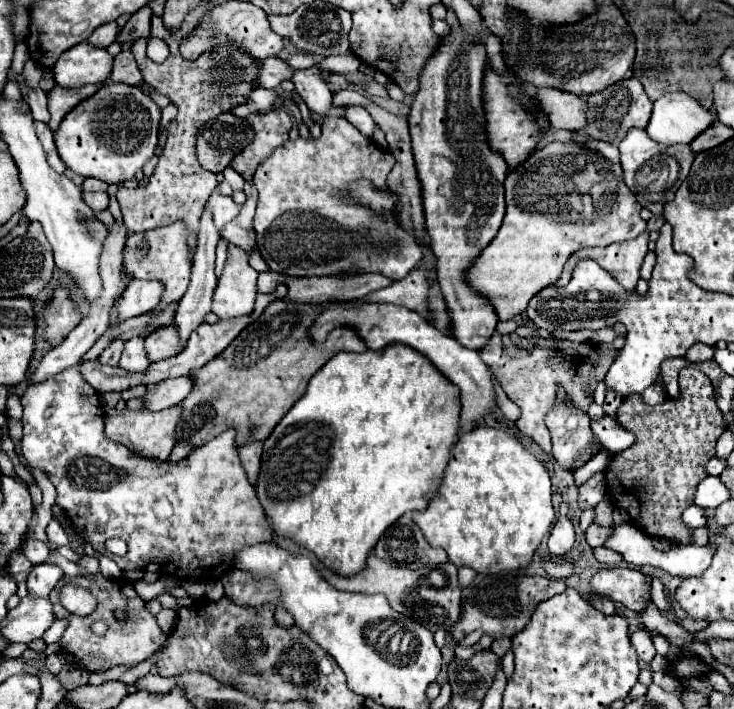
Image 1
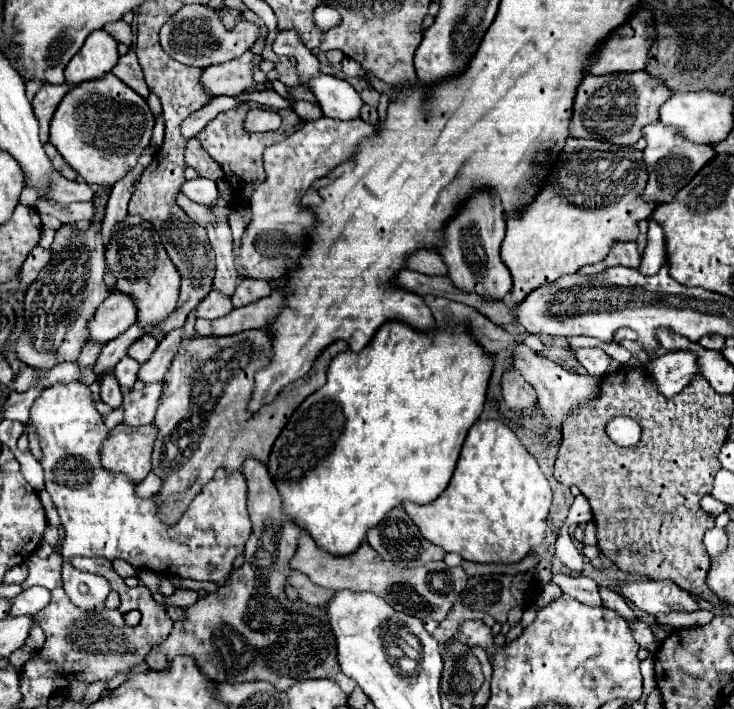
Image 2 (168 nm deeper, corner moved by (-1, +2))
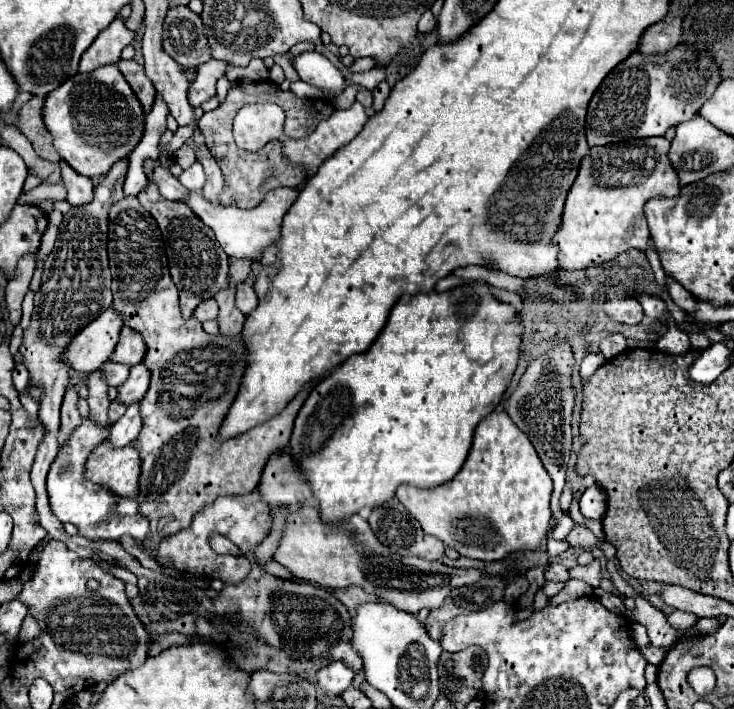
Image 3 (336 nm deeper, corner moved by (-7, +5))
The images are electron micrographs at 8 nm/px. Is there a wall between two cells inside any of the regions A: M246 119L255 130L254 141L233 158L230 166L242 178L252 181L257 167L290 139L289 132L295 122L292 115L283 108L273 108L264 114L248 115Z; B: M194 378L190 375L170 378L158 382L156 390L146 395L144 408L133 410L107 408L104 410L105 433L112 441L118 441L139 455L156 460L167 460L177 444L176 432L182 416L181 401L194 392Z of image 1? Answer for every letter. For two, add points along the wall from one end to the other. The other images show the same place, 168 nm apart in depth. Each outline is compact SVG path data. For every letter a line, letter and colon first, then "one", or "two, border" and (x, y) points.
A: one
B: two, border (179, 405), (175, 404), (162, 409), (144, 408)

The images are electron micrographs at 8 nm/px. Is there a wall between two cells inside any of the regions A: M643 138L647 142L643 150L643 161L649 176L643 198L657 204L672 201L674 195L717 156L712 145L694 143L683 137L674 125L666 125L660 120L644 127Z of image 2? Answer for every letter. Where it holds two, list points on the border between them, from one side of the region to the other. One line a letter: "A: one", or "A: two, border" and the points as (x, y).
A: one

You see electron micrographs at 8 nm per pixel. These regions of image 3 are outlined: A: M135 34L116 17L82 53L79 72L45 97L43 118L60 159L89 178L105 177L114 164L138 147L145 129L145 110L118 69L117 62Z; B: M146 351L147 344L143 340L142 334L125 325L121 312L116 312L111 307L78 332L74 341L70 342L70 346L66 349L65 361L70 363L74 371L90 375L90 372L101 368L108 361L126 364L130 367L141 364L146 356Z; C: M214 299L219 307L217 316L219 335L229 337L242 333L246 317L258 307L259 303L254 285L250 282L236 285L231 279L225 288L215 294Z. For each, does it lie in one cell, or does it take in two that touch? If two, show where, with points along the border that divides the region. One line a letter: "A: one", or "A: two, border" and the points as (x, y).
A: two, border (116, 64), (106, 64), (96, 67), (92, 71), (79, 72)
B: two, border (124, 324), (119, 331), (115, 347), (109, 355), (110, 360)
C: two, border (237, 285), (234, 289), (234, 302), (246, 316)

